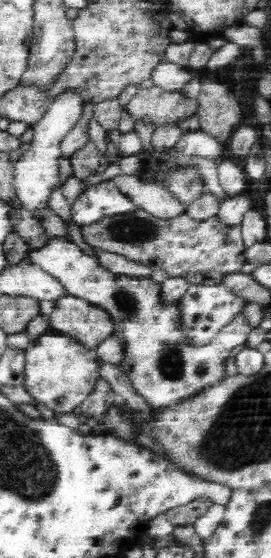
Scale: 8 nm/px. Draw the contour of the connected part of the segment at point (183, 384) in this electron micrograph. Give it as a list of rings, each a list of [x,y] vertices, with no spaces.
[[[50,238],[42,250],[30,251],[29,260],[56,278],[66,294],[83,298],[111,314],[115,322],[114,333],[122,335],[126,343],[126,360],[120,364],[120,369],[153,409],[180,405],[196,394],[222,384],[226,380],[226,360],[232,348],[244,344],[252,329],[243,321],[242,312],[224,326],[208,346],[194,348],[177,331],[176,301],[170,306],[162,306],[159,302],[160,284],[149,278],[116,276],[102,268],[93,256],[84,253],[73,241],[61,238]]]

